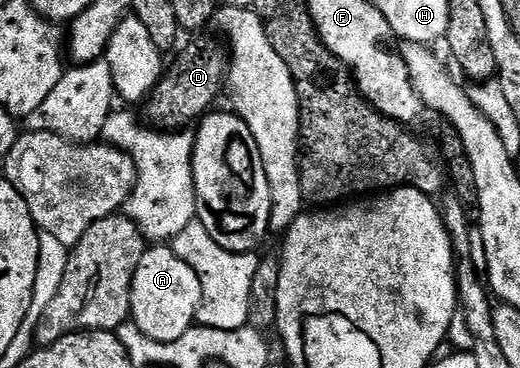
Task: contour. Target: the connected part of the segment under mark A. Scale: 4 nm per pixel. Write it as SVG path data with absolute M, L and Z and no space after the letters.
M167 245L148 246L147 252L141 257L141 265L137 265L137 273L133 279L131 290L131 318L130 320L153 341L173 342L189 328L196 326L199 318L199 306L203 300L201 281L197 273L177 253Z

